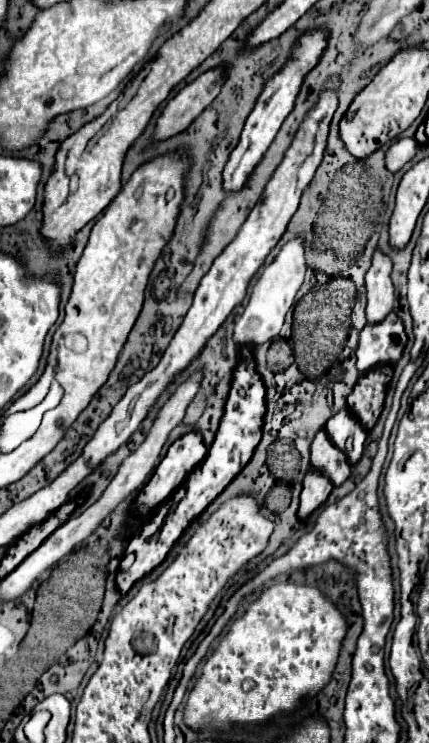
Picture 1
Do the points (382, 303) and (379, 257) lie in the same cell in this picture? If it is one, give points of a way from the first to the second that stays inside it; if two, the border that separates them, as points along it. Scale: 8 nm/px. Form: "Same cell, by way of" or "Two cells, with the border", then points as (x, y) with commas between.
Same cell, by way of (383, 275)

